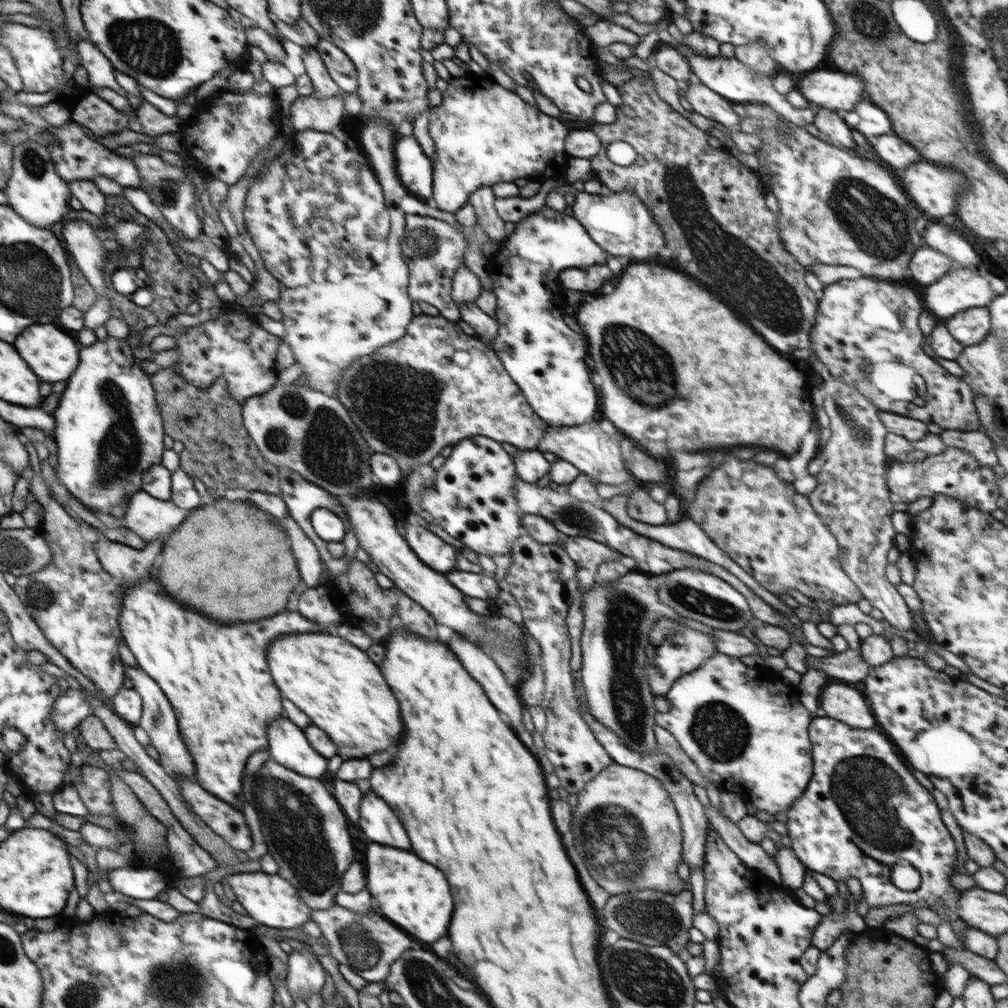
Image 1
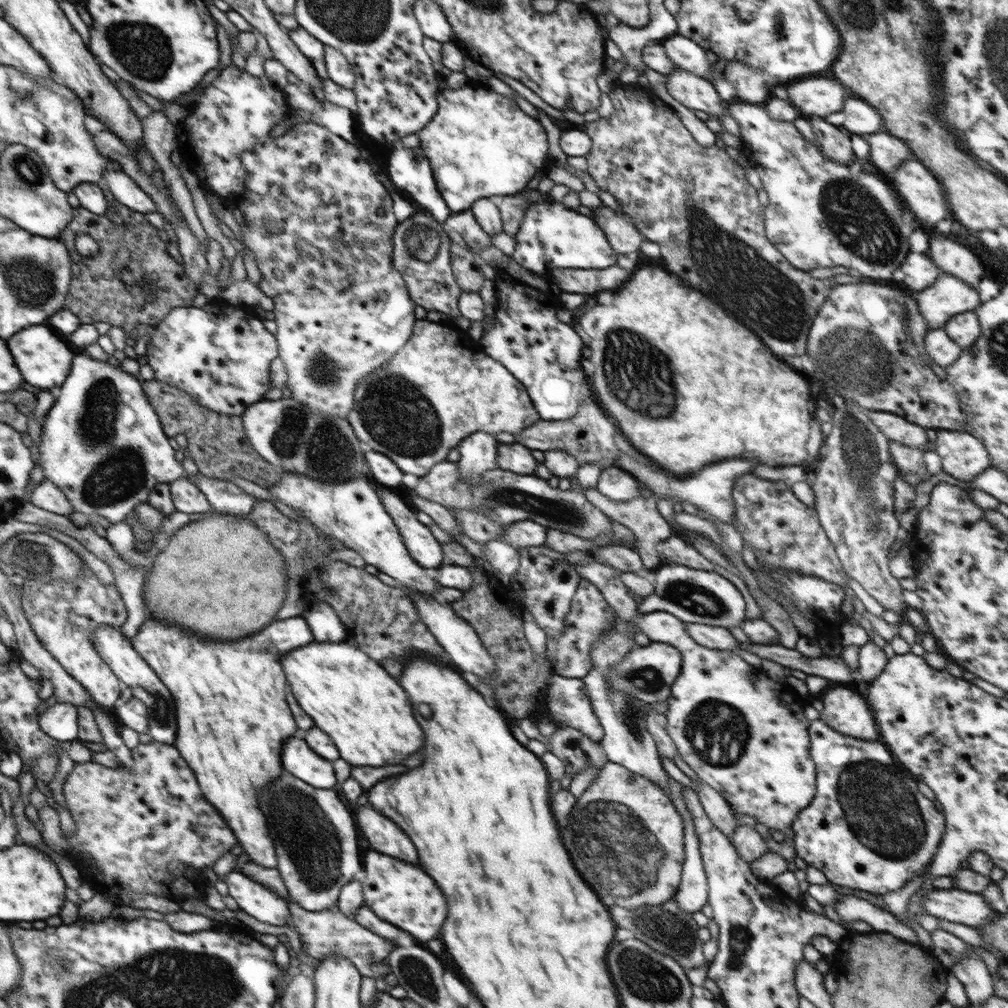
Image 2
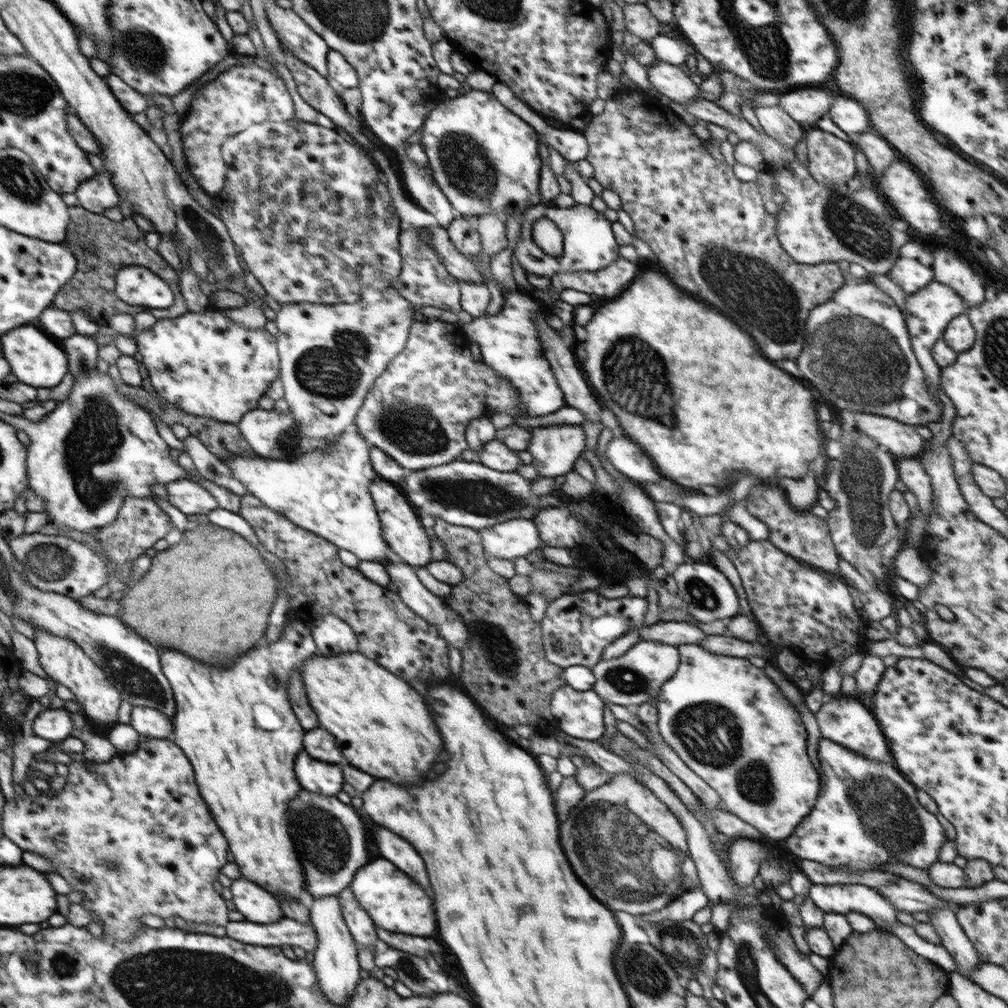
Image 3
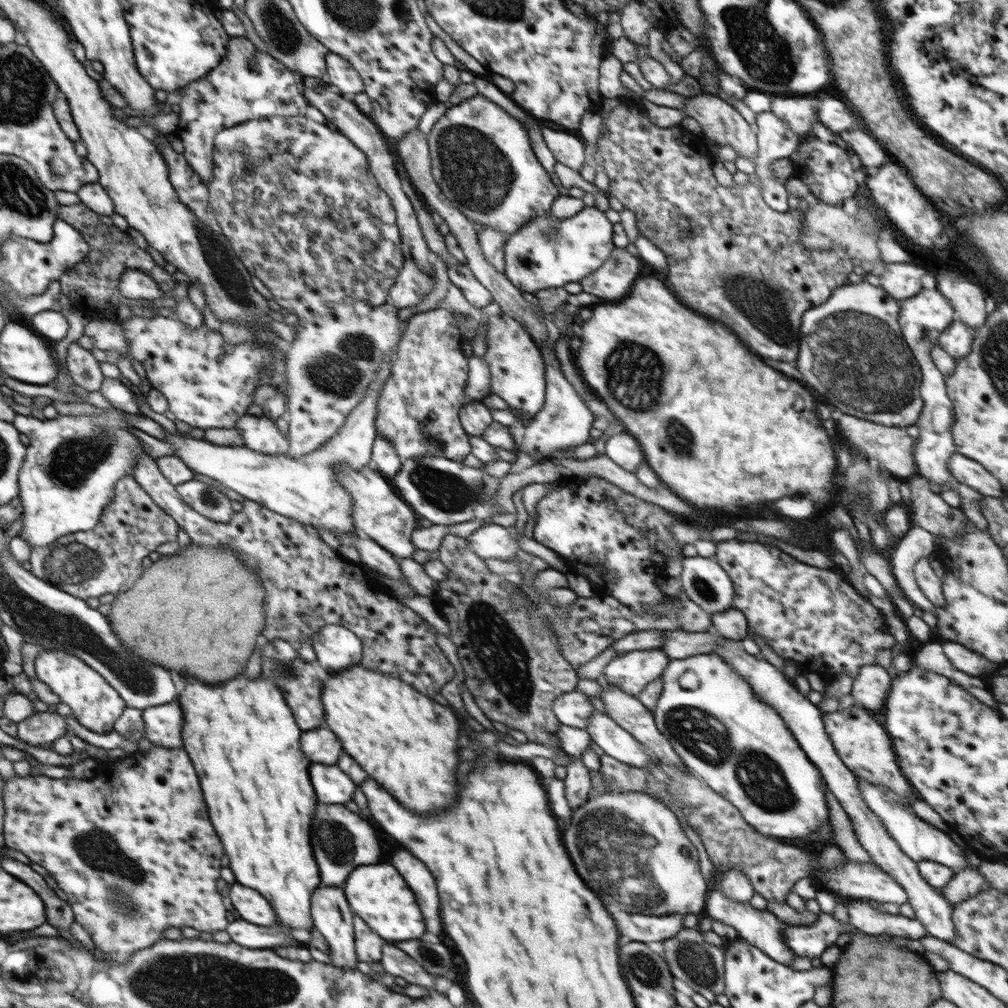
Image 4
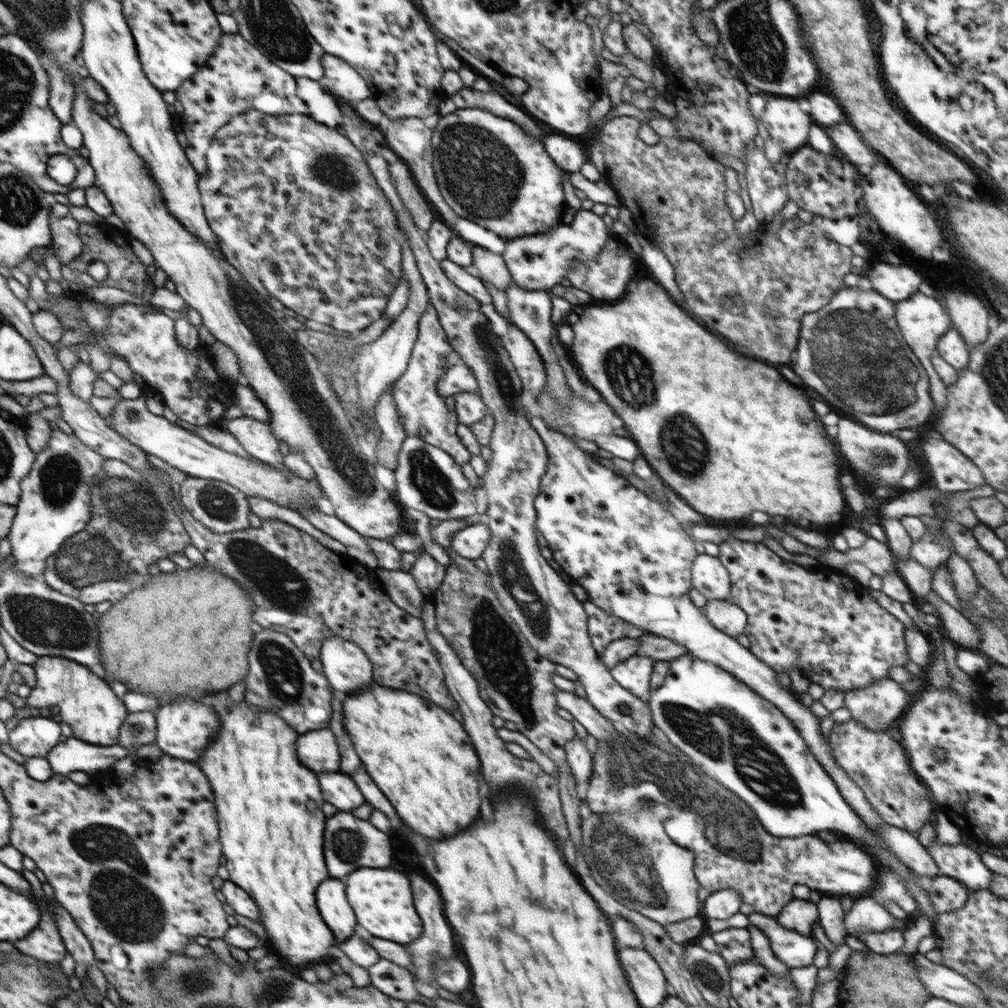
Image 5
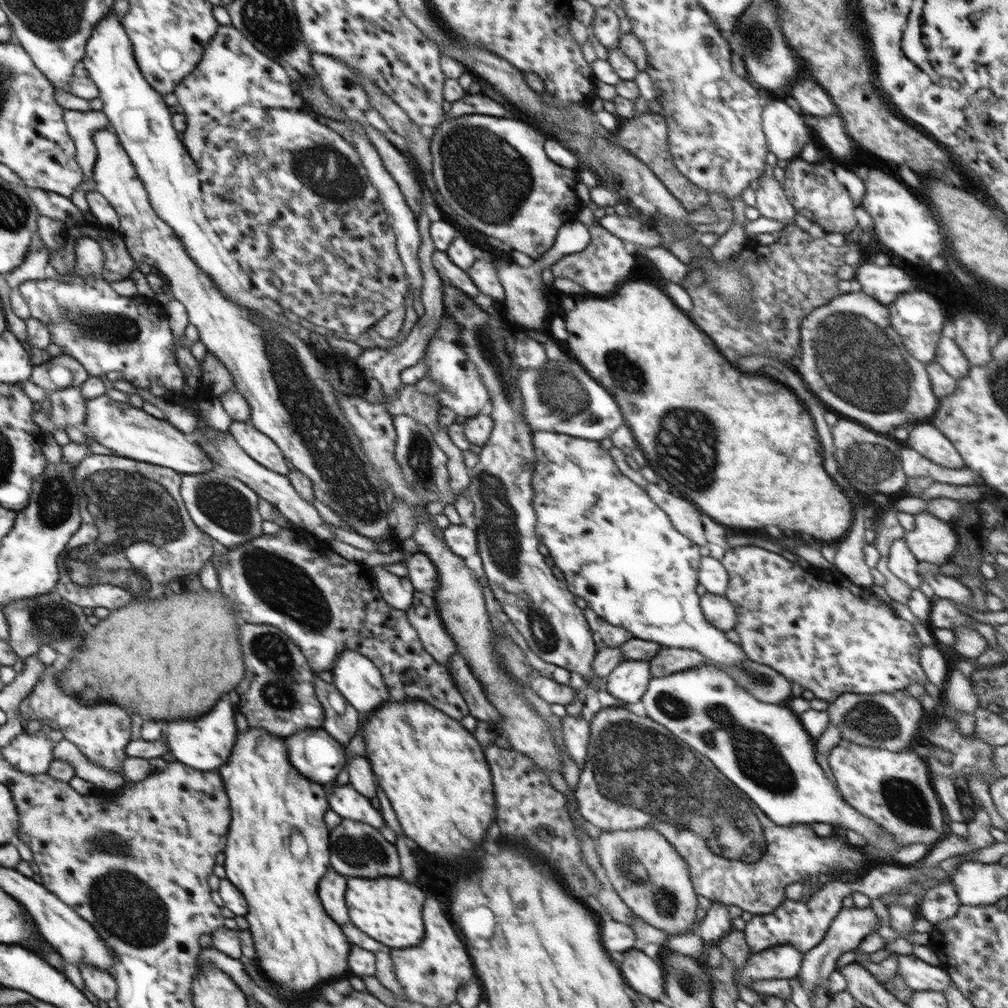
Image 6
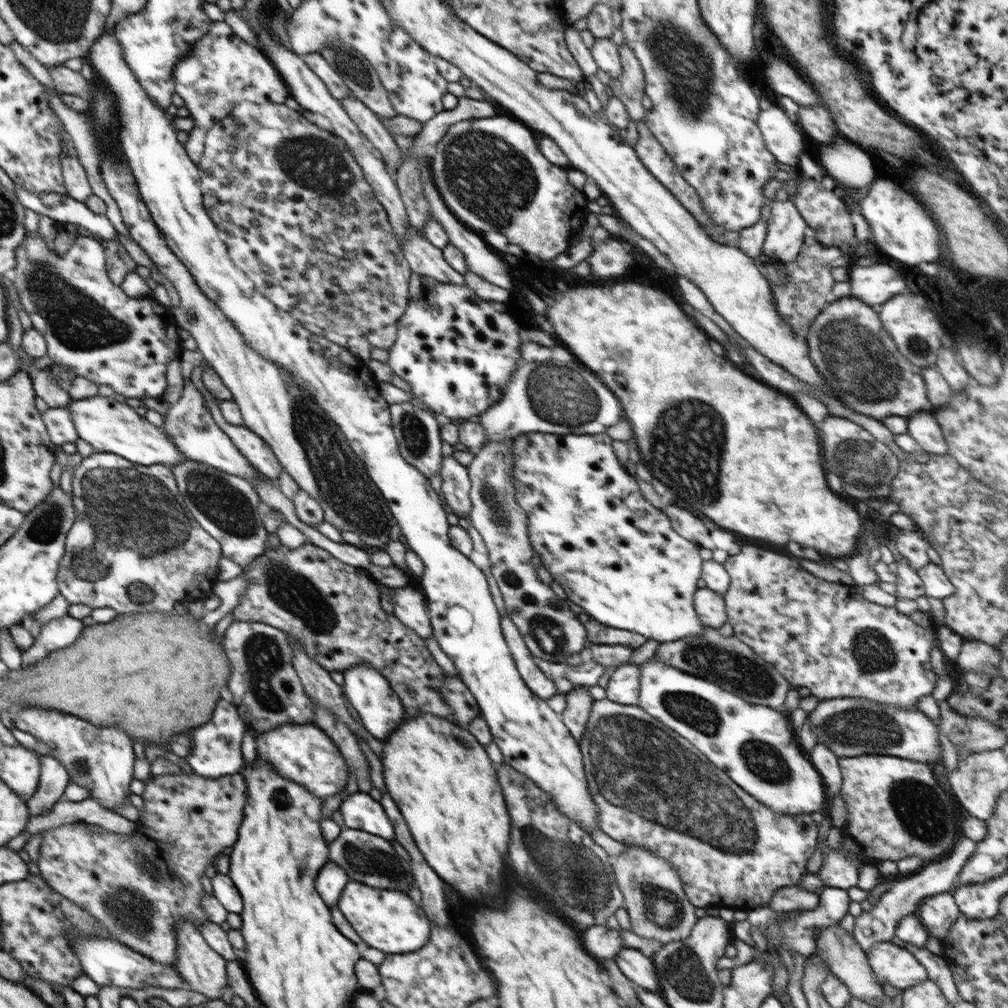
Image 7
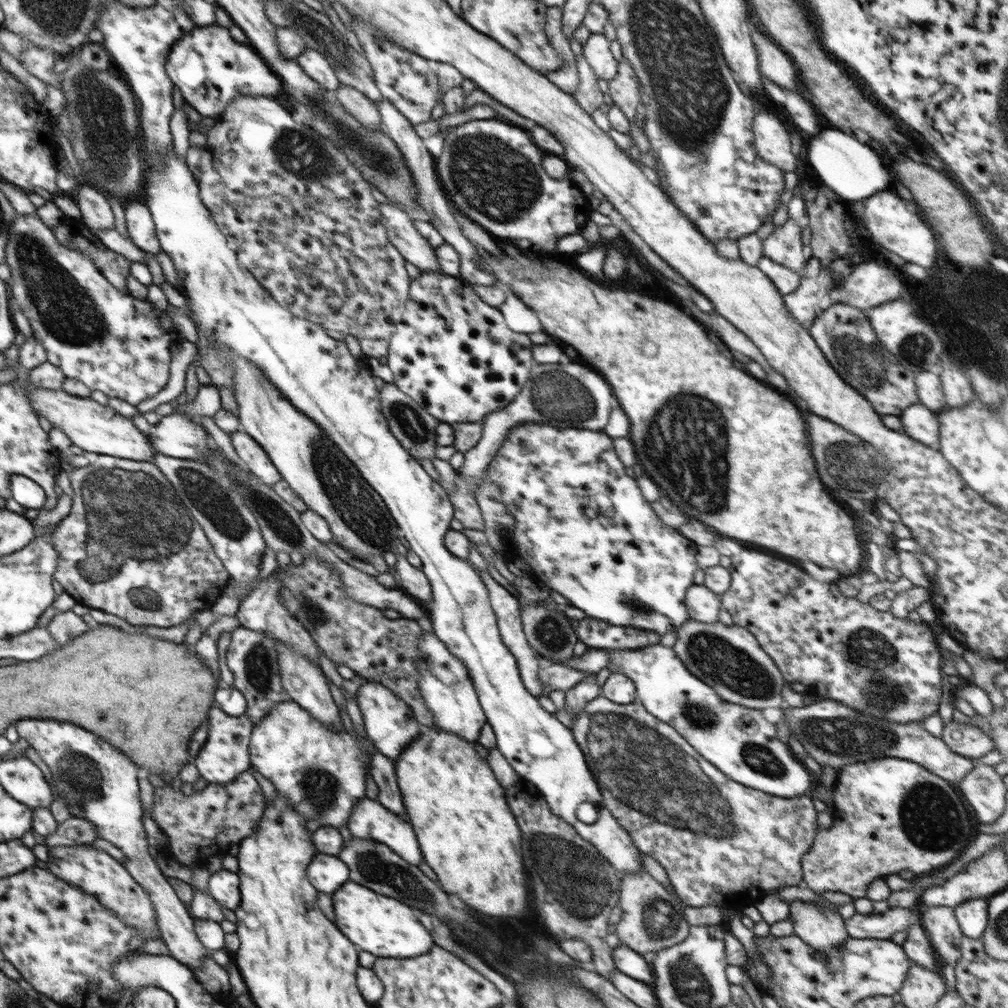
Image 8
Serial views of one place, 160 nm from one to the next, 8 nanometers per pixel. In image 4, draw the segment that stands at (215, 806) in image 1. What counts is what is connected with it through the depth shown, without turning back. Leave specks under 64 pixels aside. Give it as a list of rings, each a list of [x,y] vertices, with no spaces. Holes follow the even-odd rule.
[[[153,745],[148,756],[135,752],[134,758],[108,765],[102,792],[100,784],[92,788],[88,780],[29,774],[5,780],[3,794],[6,846],[19,850],[49,872],[58,888],[68,894],[75,921],[90,934],[108,963],[126,963],[134,952],[150,949],[169,926],[190,926],[214,935],[227,929],[227,910],[216,890],[220,858],[225,852],[211,823],[200,779],[183,749]]]

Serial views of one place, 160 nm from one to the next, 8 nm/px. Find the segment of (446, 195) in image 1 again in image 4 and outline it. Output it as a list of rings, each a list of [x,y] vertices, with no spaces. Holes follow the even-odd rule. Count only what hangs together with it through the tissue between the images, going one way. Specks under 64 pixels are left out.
[[[476,94],[448,108],[430,130],[427,141],[431,152],[431,173],[436,184],[446,198],[473,222],[512,234],[533,218],[549,214],[552,204],[561,195],[553,177],[536,160],[524,126],[483,95]]]

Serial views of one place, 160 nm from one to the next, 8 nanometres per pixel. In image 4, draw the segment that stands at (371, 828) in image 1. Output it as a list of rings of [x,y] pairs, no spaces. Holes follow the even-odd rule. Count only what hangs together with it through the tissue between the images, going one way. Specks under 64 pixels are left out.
[[[396,850],[392,856],[394,868],[404,876],[412,892],[416,894],[416,900],[420,904],[420,910],[426,920],[426,932],[438,936],[442,932],[442,920],[440,920],[440,898],[436,892],[436,882],[428,868],[414,858],[408,850]]]

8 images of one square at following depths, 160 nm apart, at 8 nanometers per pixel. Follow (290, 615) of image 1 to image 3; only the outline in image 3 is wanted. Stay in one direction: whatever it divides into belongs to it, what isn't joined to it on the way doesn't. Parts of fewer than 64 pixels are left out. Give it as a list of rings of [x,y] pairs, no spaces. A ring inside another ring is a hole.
[[[294,620],[286,623],[278,641],[250,650],[228,668],[208,668],[172,650],[162,650],[161,664],[175,696],[172,740],[192,763],[201,797],[224,838],[227,838],[241,878],[258,884],[270,893],[279,892],[281,896],[306,901],[308,892],[304,869],[294,852],[286,818],[288,802],[302,790],[294,774],[294,760],[302,752],[305,730],[288,702],[287,686],[290,671],[300,668],[305,660],[316,654],[311,623]]]

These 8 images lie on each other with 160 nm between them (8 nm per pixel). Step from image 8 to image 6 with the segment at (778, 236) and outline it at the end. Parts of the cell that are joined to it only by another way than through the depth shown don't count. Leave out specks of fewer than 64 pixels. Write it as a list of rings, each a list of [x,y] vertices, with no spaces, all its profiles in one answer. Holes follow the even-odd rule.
[[[765,173],[759,178],[760,189],[755,192],[756,208],[764,218],[782,222],[784,226],[794,223],[797,210],[790,204],[782,182]]]

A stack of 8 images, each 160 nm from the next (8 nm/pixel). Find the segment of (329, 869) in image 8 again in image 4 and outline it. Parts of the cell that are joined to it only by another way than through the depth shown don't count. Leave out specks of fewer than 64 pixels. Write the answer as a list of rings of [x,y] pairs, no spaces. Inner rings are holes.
[[[320,886],[311,898],[311,915],[313,926],[322,933],[322,936],[328,942],[330,965],[334,968],[356,968],[358,957],[355,950],[355,930],[352,918],[352,909],[348,906],[345,892],[337,886]]]

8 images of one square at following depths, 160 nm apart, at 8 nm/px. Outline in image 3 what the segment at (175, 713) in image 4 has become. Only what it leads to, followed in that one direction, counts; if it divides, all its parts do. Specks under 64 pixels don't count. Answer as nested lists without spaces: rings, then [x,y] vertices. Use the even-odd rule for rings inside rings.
[[[133,706],[129,725],[148,738],[168,739],[173,734],[173,719],[169,719],[160,710],[144,706]]]

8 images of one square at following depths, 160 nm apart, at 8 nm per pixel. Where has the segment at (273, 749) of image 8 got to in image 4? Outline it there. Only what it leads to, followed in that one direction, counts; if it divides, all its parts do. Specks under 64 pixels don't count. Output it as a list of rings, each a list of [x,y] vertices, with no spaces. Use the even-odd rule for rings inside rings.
[[[326,726],[303,731],[300,746],[309,761],[324,765],[336,764],[342,754],[340,740]]]

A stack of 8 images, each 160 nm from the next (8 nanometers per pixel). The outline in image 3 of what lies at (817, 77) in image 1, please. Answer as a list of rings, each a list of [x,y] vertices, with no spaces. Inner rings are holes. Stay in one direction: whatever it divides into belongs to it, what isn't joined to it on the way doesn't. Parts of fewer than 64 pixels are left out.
[[[796,90],[780,98],[780,108],[803,127],[815,124],[819,118],[828,115],[834,96],[826,90]]]

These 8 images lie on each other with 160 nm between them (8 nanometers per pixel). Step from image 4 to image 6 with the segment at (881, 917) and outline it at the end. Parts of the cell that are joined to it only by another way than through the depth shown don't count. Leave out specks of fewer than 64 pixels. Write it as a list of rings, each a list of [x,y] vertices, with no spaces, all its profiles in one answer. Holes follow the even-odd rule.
[[[867,906],[866,908],[843,908],[838,916],[832,921],[831,927],[824,935],[824,938],[820,941],[820,944],[812,950],[804,953],[802,958],[802,968],[797,975],[797,979],[800,981],[803,989],[810,995],[814,989],[822,987],[824,983],[827,983],[830,975],[837,970],[836,963],[838,959],[848,951],[858,950],[860,942],[868,936],[868,934],[874,932],[875,926],[880,923],[878,918],[874,914],[874,911]]]

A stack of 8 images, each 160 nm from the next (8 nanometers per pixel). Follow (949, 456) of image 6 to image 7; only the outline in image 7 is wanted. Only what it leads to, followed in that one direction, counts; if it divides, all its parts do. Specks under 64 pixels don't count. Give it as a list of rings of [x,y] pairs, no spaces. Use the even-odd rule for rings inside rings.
[[[914,412],[907,418],[907,433],[916,440],[919,451],[946,455],[947,444],[938,421],[926,412]]]

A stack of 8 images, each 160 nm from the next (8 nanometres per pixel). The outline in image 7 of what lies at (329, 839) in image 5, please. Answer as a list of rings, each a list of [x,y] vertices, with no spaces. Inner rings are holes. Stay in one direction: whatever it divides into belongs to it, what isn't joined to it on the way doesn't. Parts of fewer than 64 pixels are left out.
[[[346,827],[341,830],[334,842],[330,842],[329,848],[330,861],[342,867],[350,876],[350,880],[374,888],[388,888],[388,890],[402,890],[402,892],[408,892],[414,886],[411,862],[400,857],[390,841],[385,838]]]

